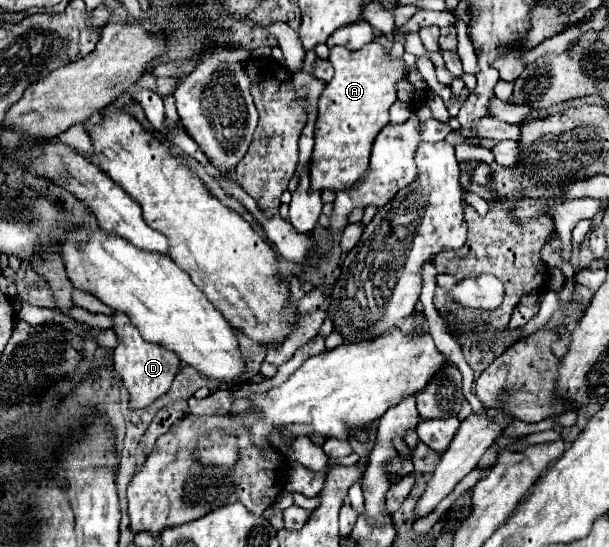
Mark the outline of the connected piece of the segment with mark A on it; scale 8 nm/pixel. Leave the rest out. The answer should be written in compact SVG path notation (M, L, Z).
M380 42L366 44L360 50L332 46L328 60L334 66L334 78L326 84L318 104L316 142L310 162L312 190L344 190L366 174L370 148L384 124L388 124L388 110L396 102L396 82L406 78L404 60L392 58Z

